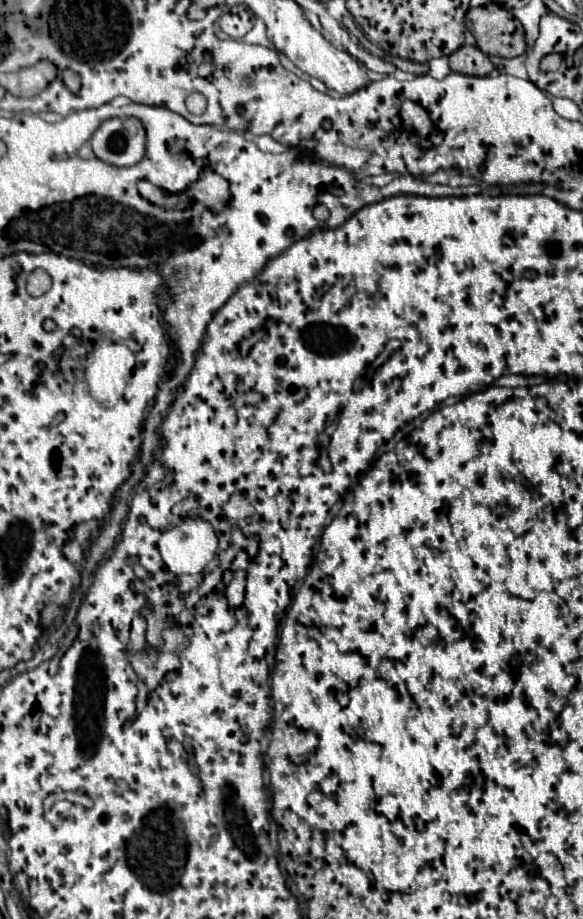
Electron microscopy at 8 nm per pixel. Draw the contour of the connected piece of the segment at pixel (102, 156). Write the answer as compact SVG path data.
M110 118L90 138L98 160L112 166L134 166L144 156L144 126L136 118Z

